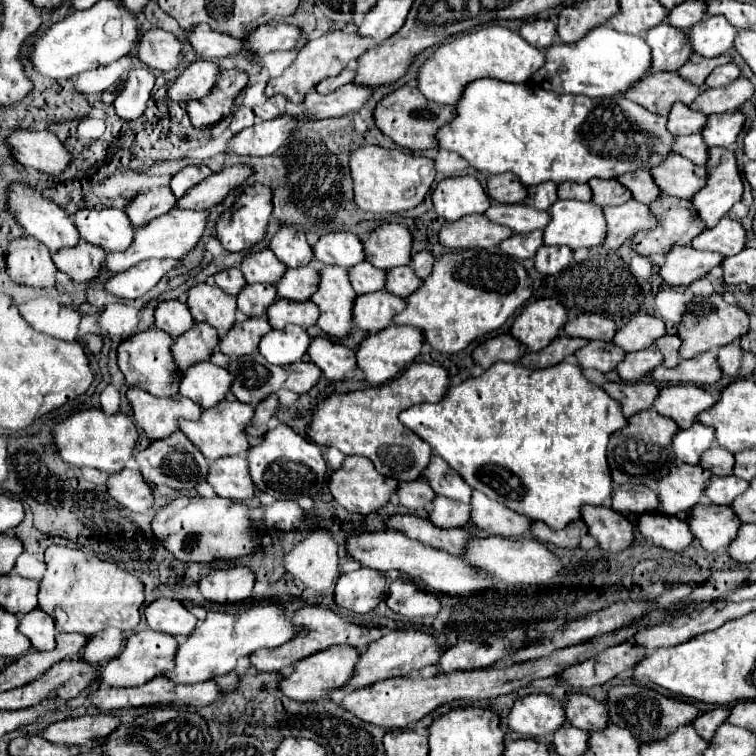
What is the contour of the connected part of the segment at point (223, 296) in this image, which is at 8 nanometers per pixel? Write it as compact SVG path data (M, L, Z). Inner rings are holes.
M197 283L189 289L187 307L195 321L207 321L215 329L227 331L235 323L237 301L233 295L221 291L217 285Z

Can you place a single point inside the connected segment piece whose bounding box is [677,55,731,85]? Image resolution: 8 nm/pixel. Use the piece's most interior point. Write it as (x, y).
(696, 69)

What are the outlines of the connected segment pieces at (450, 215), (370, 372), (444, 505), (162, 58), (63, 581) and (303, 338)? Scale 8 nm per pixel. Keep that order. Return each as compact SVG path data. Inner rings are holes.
M471 175L447 177L439 181L431 193L431 201L437 215L445 217L447 221L455 221L471 213L485 213L485 209L491 205L481 183Z
M389 325L385 329L381 329L375 335L367 335L357 349L357 367L365 373L365 381L369 385L381 385L385 381L391 381L393 377L397 377L407 363L411 363L423 345L423 337L421 331L413 329L413 327L401 327L401 325Z
M437 495L433 499L433 509L429 513L429 521L443 529L461 527L469 521L469 505L461 503L461 501L453 501L443 495Z
M143 29L139 37L139 59L157 71L171 71L181 63L181 41L163 29Z
M51 545L45 551L45 563L47 571L41 579L39 607L53 617L57 631L95 635L107 627L133 631L139 625L139 609L145 597L143 583L135 575L119 569L115 563L61 545Z
M287 325L285 329L271 329L265 333L259 343L259 353L273 365L289 365L305 355L309 341L303 327Z

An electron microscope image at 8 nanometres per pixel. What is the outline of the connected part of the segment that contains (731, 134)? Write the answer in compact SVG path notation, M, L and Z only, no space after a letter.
M723 113L723 115L709 115L707 123L701 129L703 141L707 147L729 147L735 143L737 135L741 133L745 117L735 113Z

